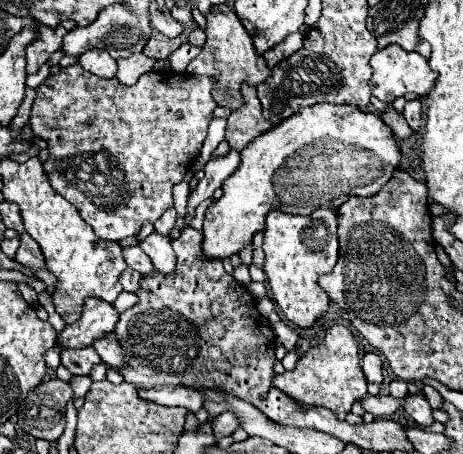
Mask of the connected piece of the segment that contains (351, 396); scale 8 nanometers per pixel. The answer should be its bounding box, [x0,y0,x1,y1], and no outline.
[275,324,367,420]

